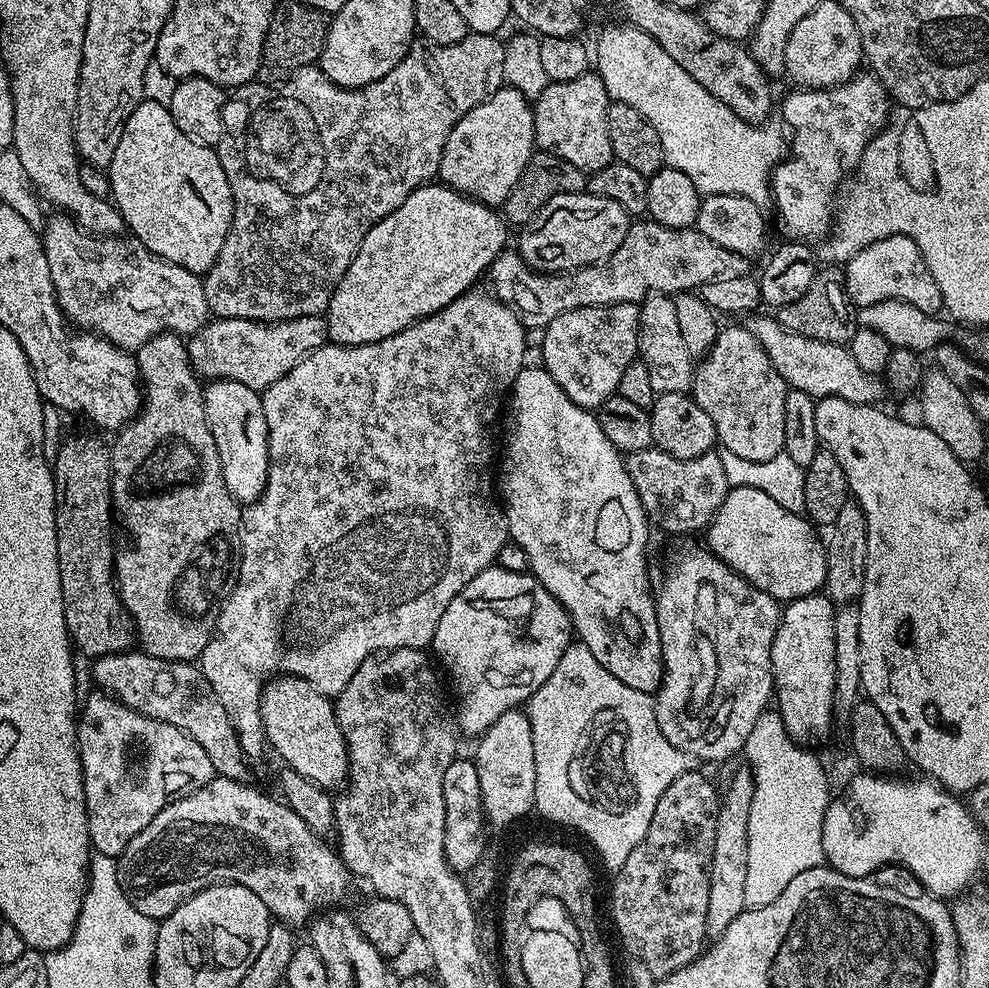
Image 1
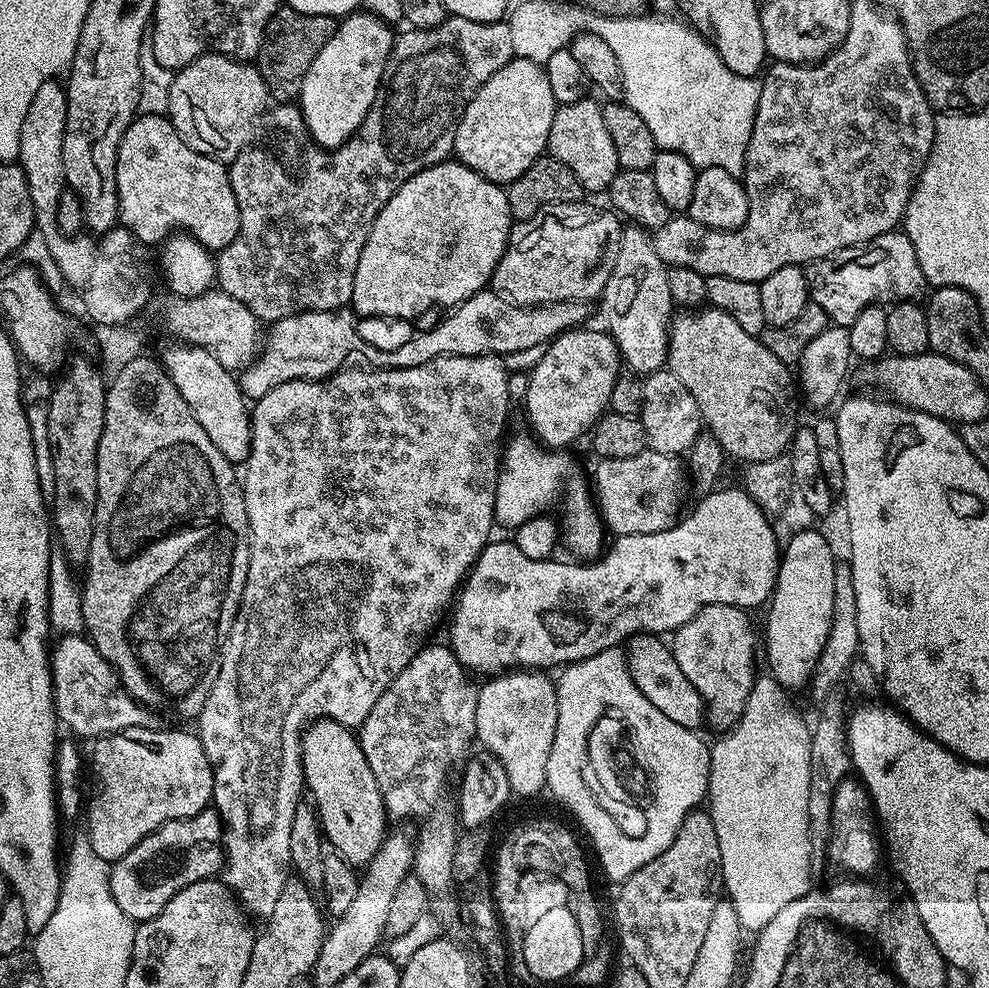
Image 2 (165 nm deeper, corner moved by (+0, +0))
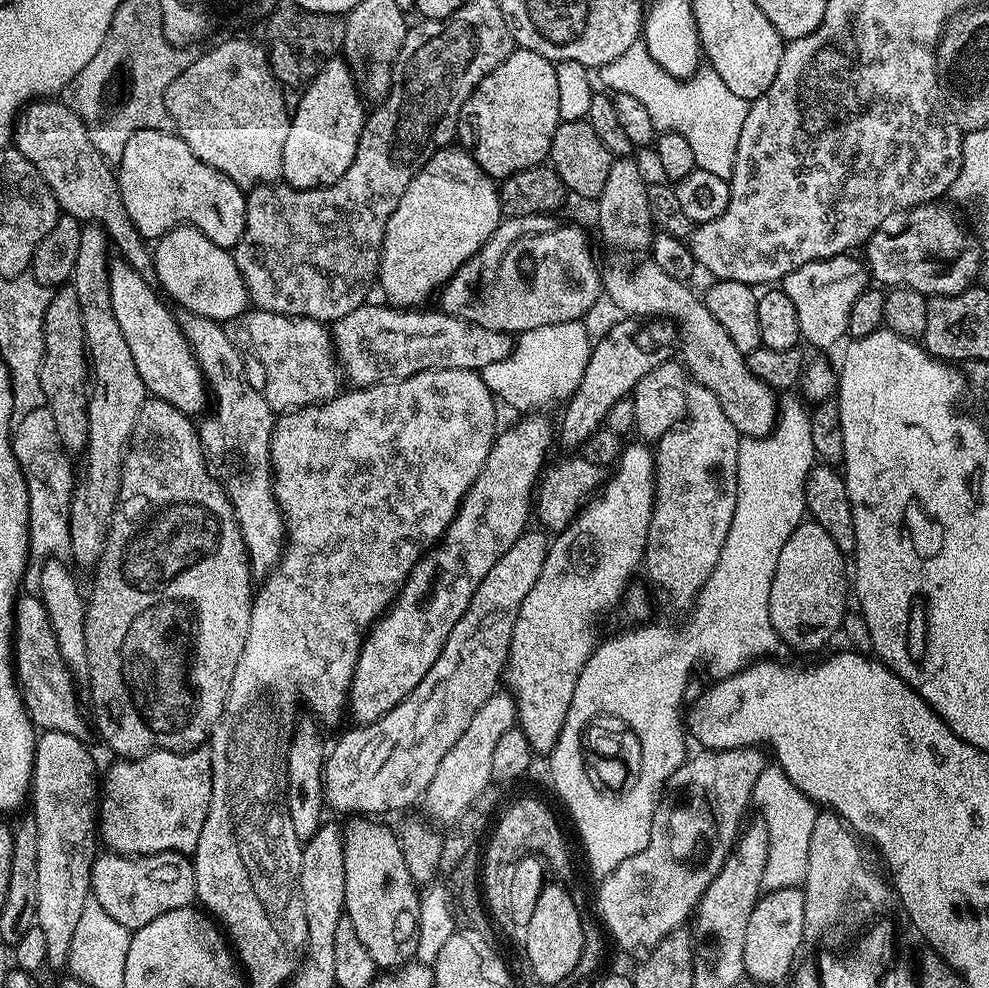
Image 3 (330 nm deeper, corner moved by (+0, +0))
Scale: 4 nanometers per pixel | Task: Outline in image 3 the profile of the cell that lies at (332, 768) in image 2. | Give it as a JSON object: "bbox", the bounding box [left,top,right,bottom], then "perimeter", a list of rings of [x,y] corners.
{"bbox":[343,818,421,970],"perimeter":[[[356,818],[352,825],[343,829],[344,837],[344,873],[346,874],[346,894],[344,895],[344,916],[354,922],[354,931],[358,934],[362,946],[374,958],[377,969],[399,970],[416,955],[416,936],[419,934],[419,906],[421,893],[412,880],[406,866],[406,858],[400,849],[397,833],[375,824],[372,818]]]}

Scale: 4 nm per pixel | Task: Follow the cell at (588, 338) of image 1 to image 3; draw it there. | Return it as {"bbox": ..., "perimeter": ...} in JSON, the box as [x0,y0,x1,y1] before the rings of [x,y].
{"bbox":[348,414,554,725],"perimeter":[[[528,414],[516,420],[512,427],[501,431],[492,444],[490,454],[474,478],[474,486],[464,495],[456,516],[444,531],[442,539],[424,553],[408,573],[408,581],[400,589],[400,595],[392,602],[392,607],[368,629],[363,644],[360,646],[360,657],[354,666],[354,678],[351,680],[348,712],[359,725],[372,724],[379,717],[385,716],[394,706],[400,704],[413,692],[422,678],[434,666],[446,646],[450,630],[466,614],[474,590],[490,574],[494,562],[518,542],[518,538],[529,527],[530,511],[534,506],[534,489],[546,467],[544,451],[554,444],[554,432],[548,429],[548,420],[544,414]]]}

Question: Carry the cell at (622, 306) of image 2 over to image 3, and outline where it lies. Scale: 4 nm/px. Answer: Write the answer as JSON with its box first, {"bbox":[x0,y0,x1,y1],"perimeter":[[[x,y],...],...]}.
{"bbox":[595,158,654,252],"perimeter":[[[632,158],[613,159],[610,174],[606,174],[606,186],[595,201],[596,220],[600,223],[600,236],[612,248],[620,252],[644,252],[652,247],[654,225],[651,218],[651,203],[648,200],[649,181],[644,181],[644,172]]]}

